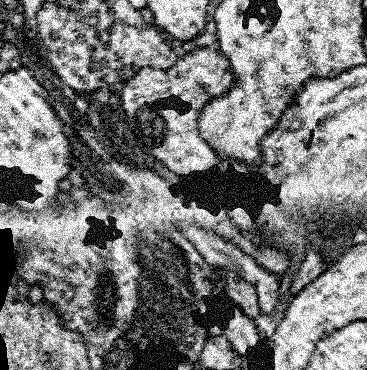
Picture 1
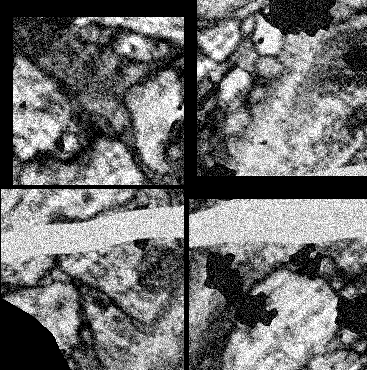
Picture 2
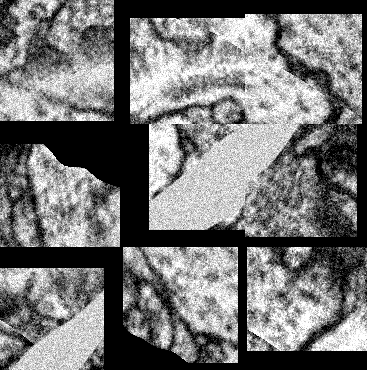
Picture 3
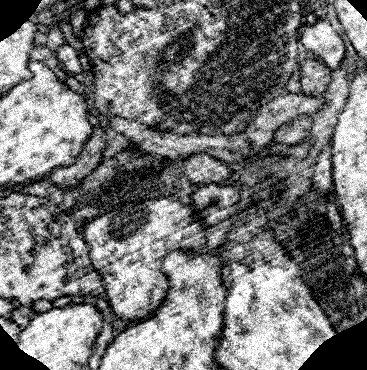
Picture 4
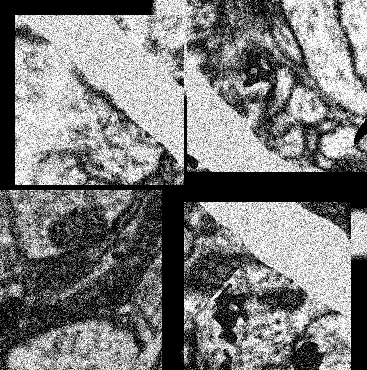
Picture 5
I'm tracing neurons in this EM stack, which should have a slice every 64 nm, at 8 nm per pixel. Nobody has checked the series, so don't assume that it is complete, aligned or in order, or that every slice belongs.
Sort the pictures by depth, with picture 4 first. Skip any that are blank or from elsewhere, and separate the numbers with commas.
4, 1, 5, 2, 3

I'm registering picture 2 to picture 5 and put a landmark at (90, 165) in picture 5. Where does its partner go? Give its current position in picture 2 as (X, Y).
(79, 212)

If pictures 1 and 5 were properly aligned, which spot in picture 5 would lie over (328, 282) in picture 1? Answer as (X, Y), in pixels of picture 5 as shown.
(305, 41)

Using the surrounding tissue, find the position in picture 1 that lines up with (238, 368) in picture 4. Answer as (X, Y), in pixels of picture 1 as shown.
(331, 80)

